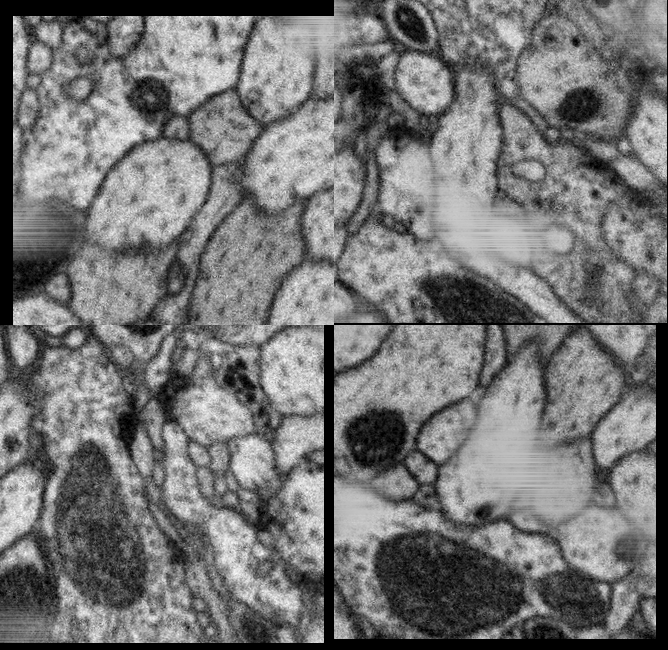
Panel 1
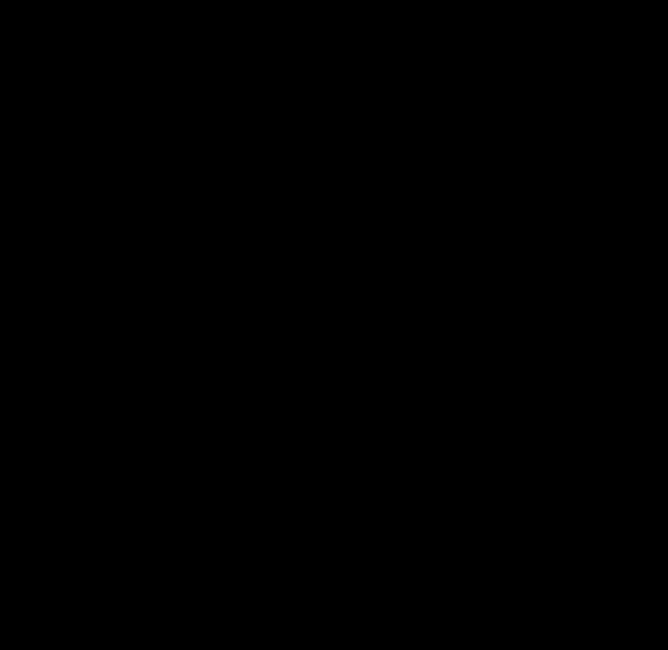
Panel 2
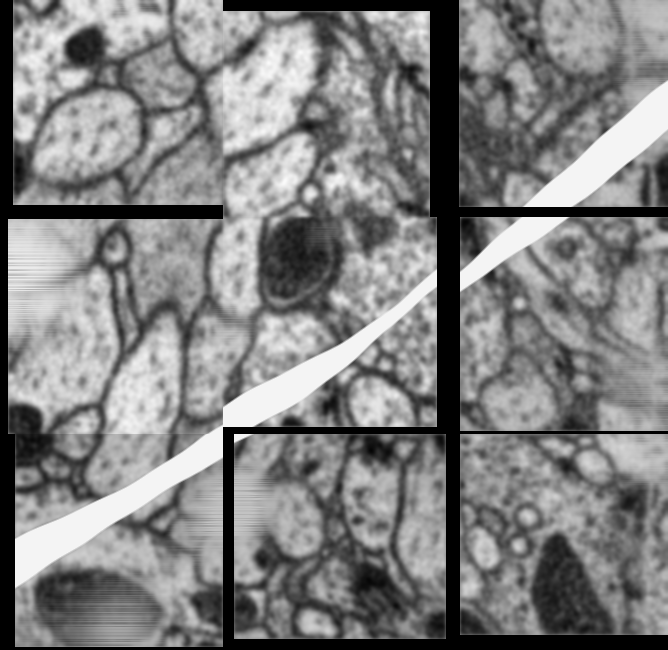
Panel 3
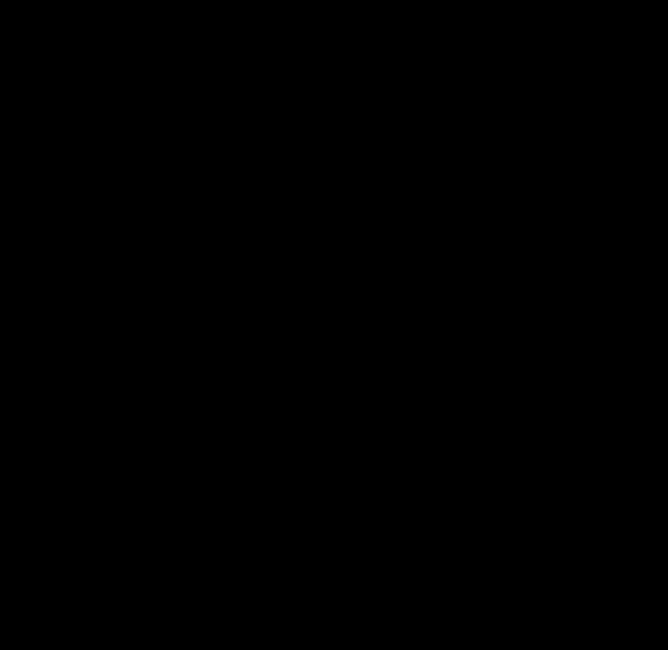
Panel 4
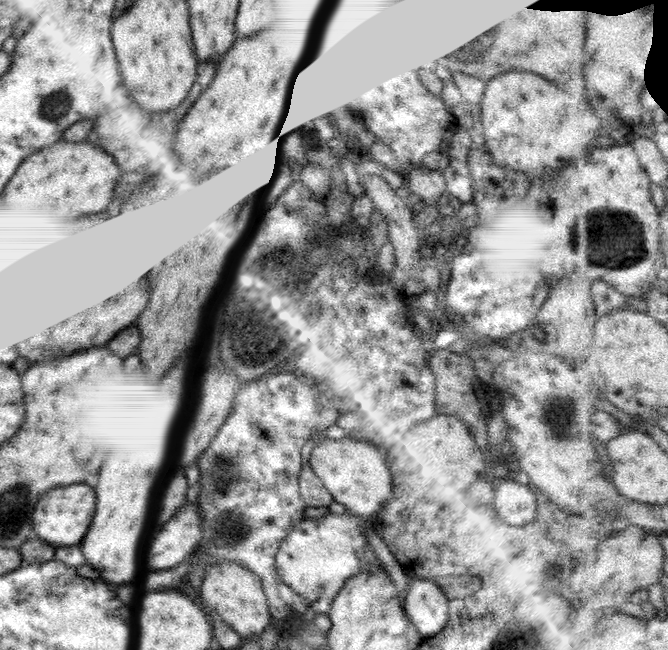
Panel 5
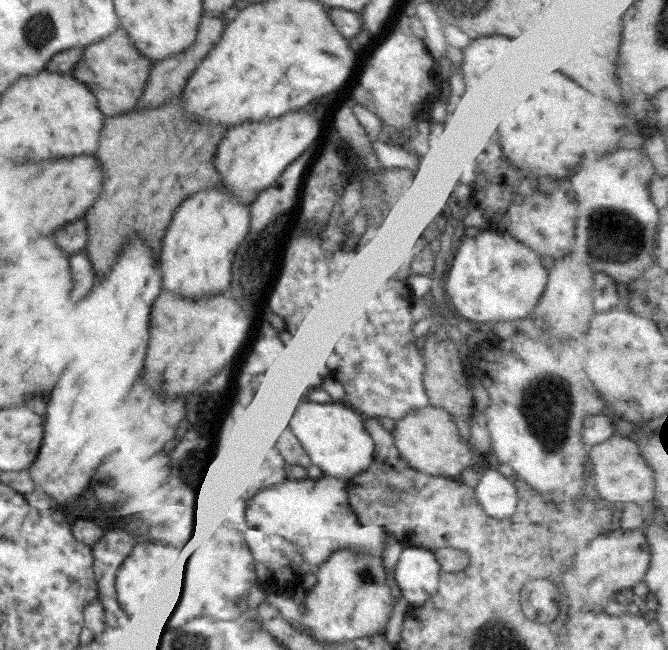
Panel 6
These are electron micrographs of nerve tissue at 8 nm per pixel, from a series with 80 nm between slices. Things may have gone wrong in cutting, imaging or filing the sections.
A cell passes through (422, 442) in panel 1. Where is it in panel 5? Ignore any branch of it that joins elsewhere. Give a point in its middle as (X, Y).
(61, 515)

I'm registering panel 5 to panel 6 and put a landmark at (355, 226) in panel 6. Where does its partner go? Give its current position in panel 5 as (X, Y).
(375, 271)

